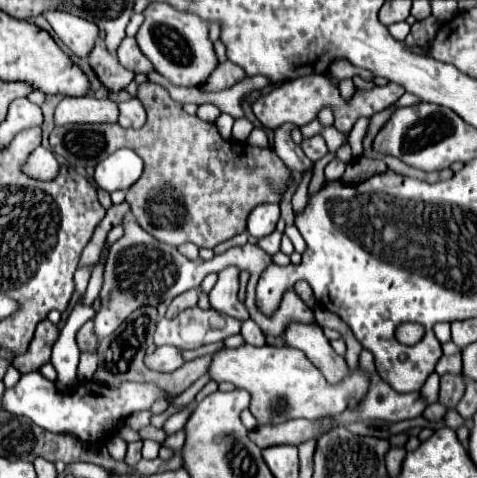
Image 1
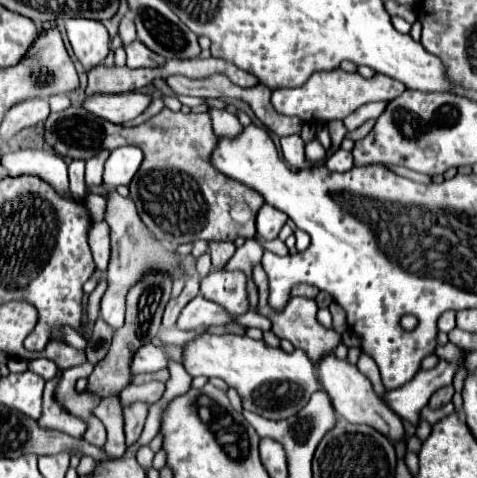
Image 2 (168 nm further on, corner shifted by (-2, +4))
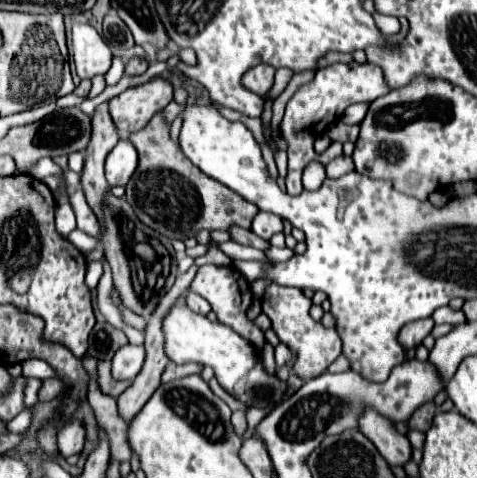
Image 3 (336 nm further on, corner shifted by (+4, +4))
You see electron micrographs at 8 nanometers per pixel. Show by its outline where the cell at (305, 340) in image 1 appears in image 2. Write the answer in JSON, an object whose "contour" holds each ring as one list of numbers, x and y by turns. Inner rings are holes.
{"contour":[[335,356,323,358,319,362,319,380,323,382,323,388,329,392,335,412,341,418,345,418,351,424,367,424,391,438,391,442,405,438,401,418,395,412,391,412,389,406,373,392,371,382,357,370,357,366,351,366,347,360,337,360]]}

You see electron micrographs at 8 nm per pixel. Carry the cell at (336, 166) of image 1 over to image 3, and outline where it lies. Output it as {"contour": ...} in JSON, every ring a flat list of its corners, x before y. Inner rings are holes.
{"contour":[[337,156,337,158,333,158,327,166,325,166,325,170,327,170,327,178,341,178,341,176,345,176,347,172,351,172,355,166,353,166,353,160,349,158,349,156]]}

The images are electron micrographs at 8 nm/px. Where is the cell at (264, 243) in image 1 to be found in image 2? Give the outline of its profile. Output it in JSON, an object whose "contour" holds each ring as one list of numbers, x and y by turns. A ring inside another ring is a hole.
{"contour":[[245,240,245,244,241,248,237,248,235,256,227,262,225,268,245,268,245,274,251,278,253,266,259,264,261,256,263,256,261,244,255,240]]}

